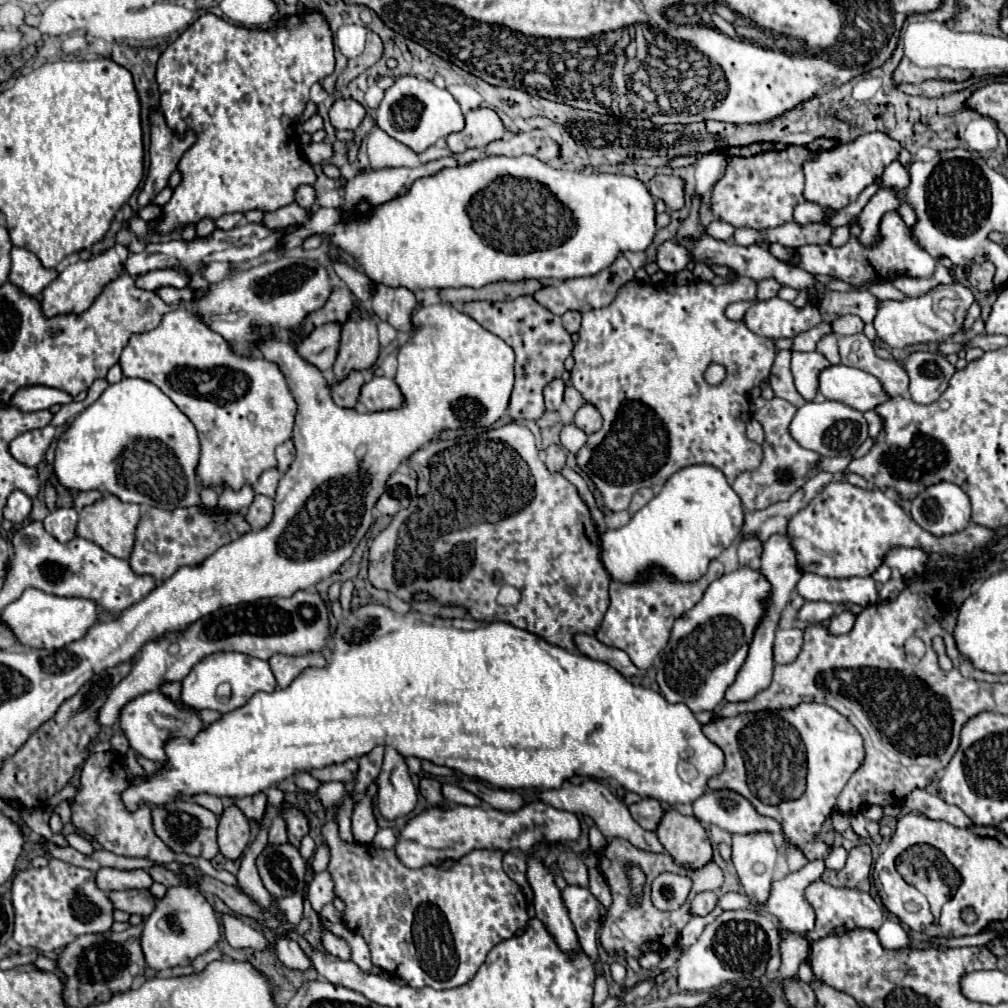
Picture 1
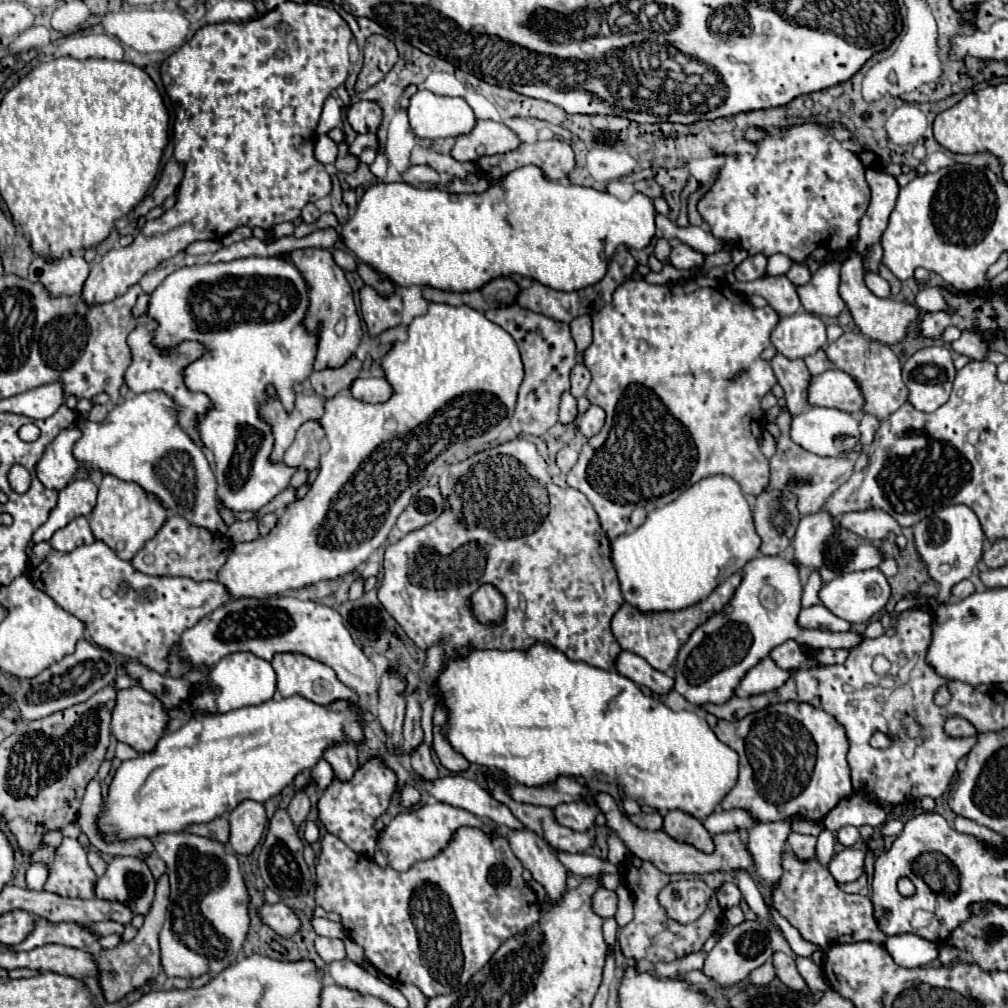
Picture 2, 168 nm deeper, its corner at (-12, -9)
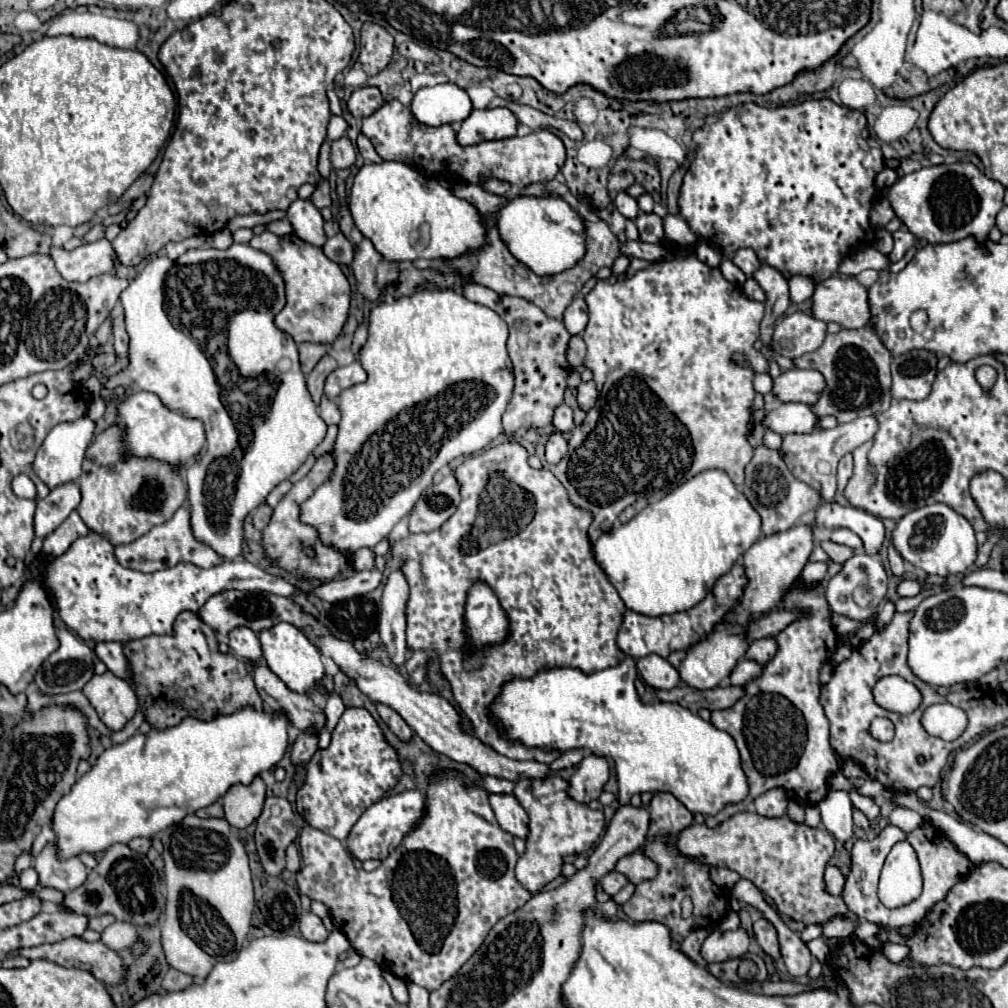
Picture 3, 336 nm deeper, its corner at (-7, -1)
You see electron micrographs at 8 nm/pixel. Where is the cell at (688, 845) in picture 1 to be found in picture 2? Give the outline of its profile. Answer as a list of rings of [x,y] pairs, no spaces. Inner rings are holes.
[[[668,811],[668,815],[664,817],[664,833],[668,833],[672,839],[676,841],[684,841],[696,849],[700,849],[702,853],[712,853],[714,845],[712,845],[712,835],[704,829],[704,825],[692,817],[686,815],[684,811]]]

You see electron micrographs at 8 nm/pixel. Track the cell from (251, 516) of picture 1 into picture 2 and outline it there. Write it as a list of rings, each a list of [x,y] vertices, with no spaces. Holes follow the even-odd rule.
[[[266,513],[266,515],[262,515],[262,517],[260,517],[260,521],[258,521],[258,527],[260,527],[260,535],[268,535],[268,533],[274,529],[276,521],[278,521],[276,513]]]

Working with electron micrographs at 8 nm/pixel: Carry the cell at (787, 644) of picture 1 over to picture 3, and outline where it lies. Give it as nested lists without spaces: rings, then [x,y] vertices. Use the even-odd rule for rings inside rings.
[[[759,639],[759,641],[753,641],[749,643],[747,651],[745,651],[745,659],[751,659],[751,661],[757,661],[757,663],[767,663],[773,655],[777,653],[777,645],[775,645],[775,639]]]

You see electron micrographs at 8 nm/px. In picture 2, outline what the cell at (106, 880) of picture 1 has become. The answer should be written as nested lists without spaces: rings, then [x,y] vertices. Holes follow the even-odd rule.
[[[114,857],[96,883],[96,897],[120,901],[136,915],[146,915],[154,901],[156,881],[148,865],[138,857]]]

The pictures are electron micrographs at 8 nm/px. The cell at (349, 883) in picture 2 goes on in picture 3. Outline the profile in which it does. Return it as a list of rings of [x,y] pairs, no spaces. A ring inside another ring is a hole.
[[[443,769],[429,777],[425,801],[427,805],[419,825],[403,837],[401,845],[375,871],[357,871],[353,859],[335,837],[309,825],[303,827],[299,835],[303,867],[297,873],[297,887],[301,895],[321,901],[329,909],[335,927],[349,937],[359,955],[373,959],[381,969],[403,981],[435,991],[479,949],[491,927],[501,917],[523,907],[531,899],[531,893],[515,879],[517,853],[513,835],[499,827],[487,791],[481,785],[467,783],[459,771]]]

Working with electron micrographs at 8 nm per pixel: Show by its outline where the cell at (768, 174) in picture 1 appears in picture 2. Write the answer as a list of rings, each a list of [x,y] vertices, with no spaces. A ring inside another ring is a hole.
[[[810,123],[796,125],[766,137],[760,143],[758,155],[728,157],[716,183],[698,203],[700,215],[712,227],[712,235],[736,243],[750,255],[762,253],[770,257],[774,253],[784,253],[796,263],[806,263],[810,271],[816,271],[830,255],[850,247],[858,237],[858,221],[870,203],[870,189],[864,179],[866,169],[858,157],[856,161],[852,159],[852,151],[846,151],[842,143],[826,131],[830,131],[830,127]]]

